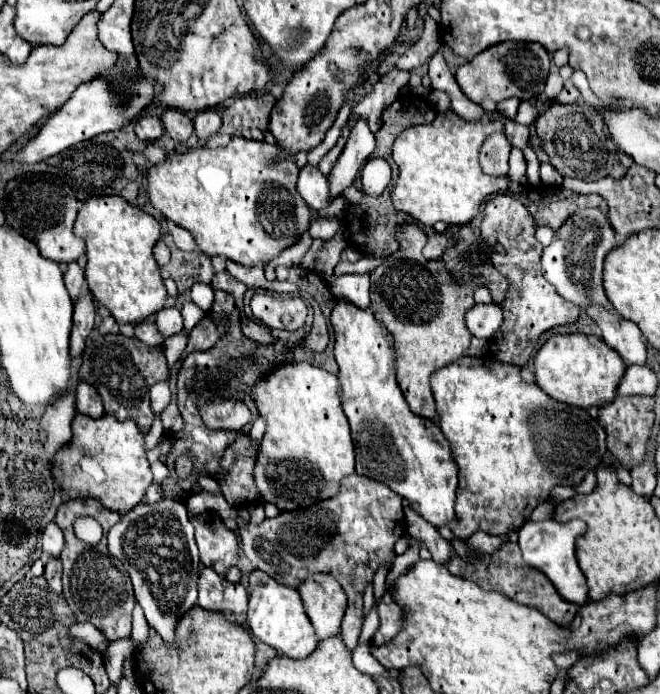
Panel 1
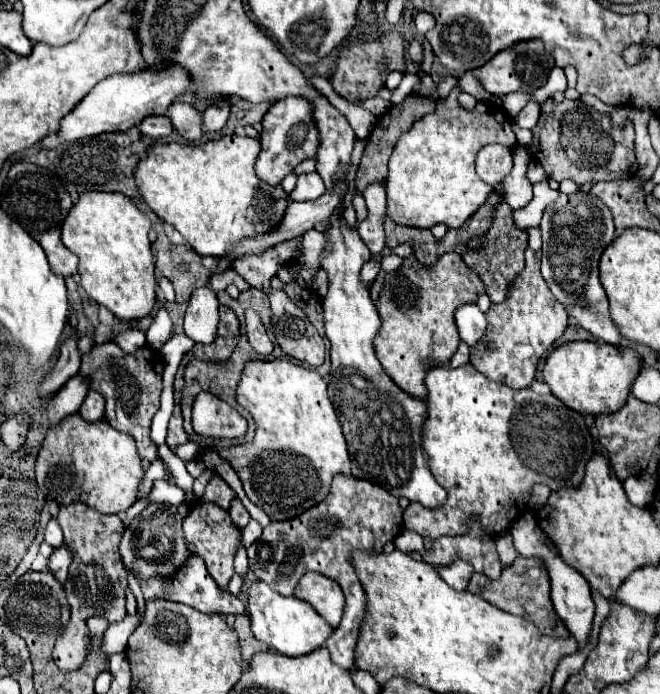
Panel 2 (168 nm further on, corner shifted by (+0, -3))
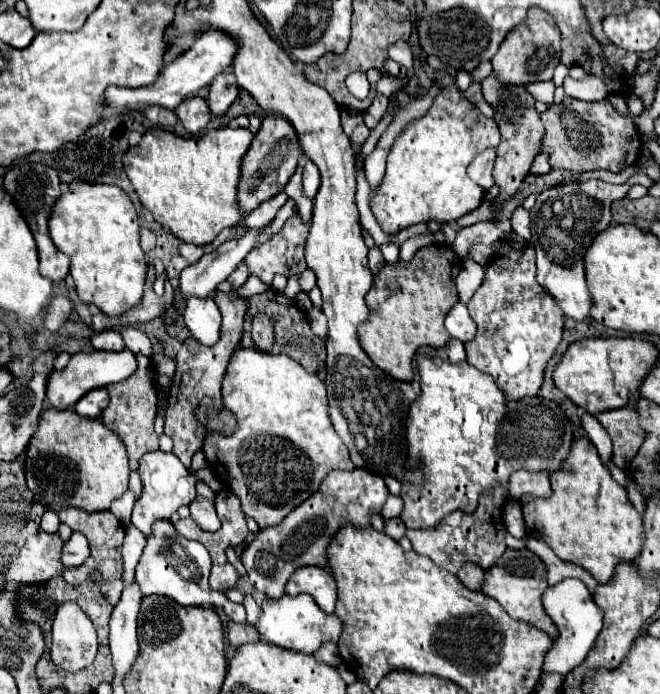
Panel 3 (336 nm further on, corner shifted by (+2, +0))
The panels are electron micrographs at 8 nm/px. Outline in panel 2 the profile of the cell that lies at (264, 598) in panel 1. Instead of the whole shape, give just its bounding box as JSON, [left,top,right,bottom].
[248,581,332,657]

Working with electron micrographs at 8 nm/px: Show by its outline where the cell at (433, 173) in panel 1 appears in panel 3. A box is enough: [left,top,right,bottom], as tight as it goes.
[370,86,500,234]

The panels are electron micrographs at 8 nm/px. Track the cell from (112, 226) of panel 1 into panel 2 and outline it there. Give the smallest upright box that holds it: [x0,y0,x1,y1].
[62,191,156,321]

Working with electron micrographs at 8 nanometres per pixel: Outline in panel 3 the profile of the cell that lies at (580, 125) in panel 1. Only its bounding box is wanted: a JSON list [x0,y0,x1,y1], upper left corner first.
[542,96,640,172]

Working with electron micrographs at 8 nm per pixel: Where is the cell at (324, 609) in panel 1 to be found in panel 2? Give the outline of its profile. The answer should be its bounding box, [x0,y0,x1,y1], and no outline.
[294,573,344,629]

